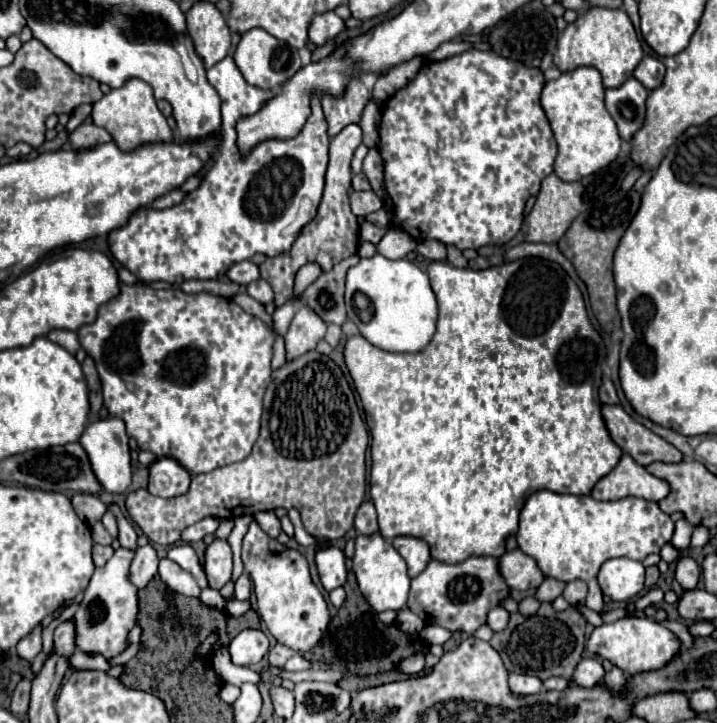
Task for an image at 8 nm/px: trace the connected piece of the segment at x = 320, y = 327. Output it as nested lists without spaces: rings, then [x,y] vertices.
[[[306,305],[298,307],[288,333],[284,335],[286,341],[286,361],[292,361],[312,349],[316,349],[316,343],[324,339],[326,333],[326,323],[312,313]]]

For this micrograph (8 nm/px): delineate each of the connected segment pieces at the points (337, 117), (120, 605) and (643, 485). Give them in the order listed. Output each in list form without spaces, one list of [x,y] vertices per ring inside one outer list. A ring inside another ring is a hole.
[[[360,79],[352,81],[352,85],[348,85],[348,93],[344,93],[342,99],[322,95],[322,109],[324,109],[324,117],[328,121],[328,135],[334,137],[346,125],[360,123],[362,111],[368,101],[370,101],[370,91],[362,85]]]
[[[116,549],[112,559],[94,571],[90,585],[84,591],[76,613],[70,617],[74,623],[76,649],[86,655],[102,655],[114,659],[128,647],[128,633],[138,623],[138,587],[130,581],[130,563],[134,553],[128,549]]]
[[[624,453],[618,465],[594,485],[590,495],[598,501],[616,501],[628,495],[646,501],[660,501],[668,495],[668,483],[650,475],[642,465],[636,465],[636,461]]]

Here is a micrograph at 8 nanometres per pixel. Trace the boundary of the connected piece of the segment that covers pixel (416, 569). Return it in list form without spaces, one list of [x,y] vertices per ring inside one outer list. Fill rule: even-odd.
[[[396,537],[396,539],[392,539],[392,545],[404,557],[410,577],[416,577],[418,573],[422,573],[426,569],[428,561],[430,561],[430,551],[424,541],[416,539],[416,537]]]

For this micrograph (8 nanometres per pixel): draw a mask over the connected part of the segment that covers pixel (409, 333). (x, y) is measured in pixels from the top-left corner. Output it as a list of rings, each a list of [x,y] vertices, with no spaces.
[[[380,253],[360,259],[346,277],[348,319],[372,345],[394,353],[418,353],[436,333],[438,305],[428,275],[408,259],[390,261]]]

